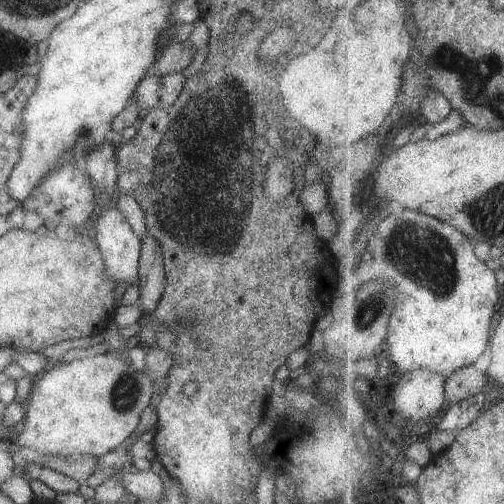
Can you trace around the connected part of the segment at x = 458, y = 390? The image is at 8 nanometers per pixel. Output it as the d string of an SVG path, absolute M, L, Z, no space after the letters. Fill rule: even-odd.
M469 365L449 375L446 380L446 399L455 404L483 392L488 378L485 371Z

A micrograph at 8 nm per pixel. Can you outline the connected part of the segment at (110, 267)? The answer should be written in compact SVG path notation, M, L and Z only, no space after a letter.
M107 199L104 202L102 211L97 218L97 222L95 222L94 243L104 260L106 275L111 277L115 284L123 281L127 282L129 286L138 280L140 240L131 229L131 226L125 221L125 217L121 215L119 209L115 207L115 203Z

